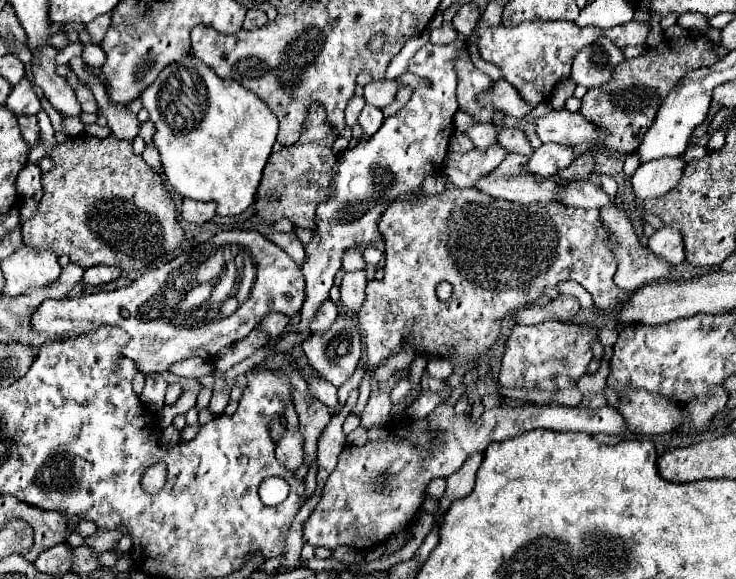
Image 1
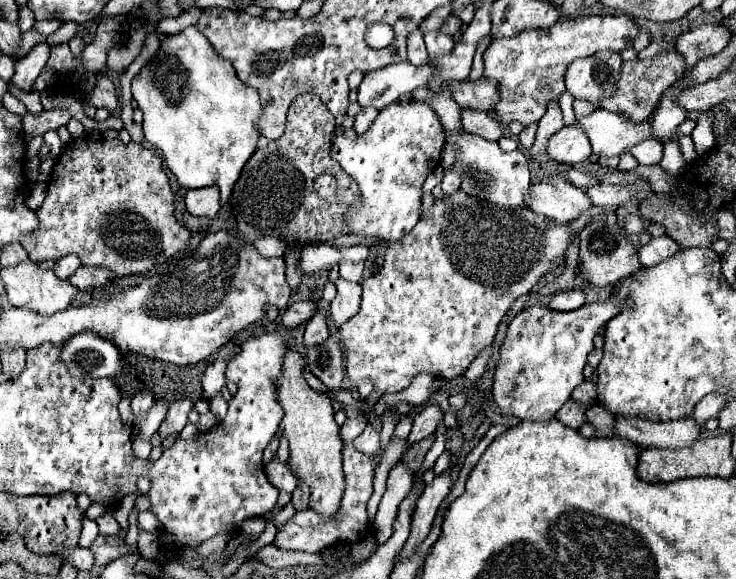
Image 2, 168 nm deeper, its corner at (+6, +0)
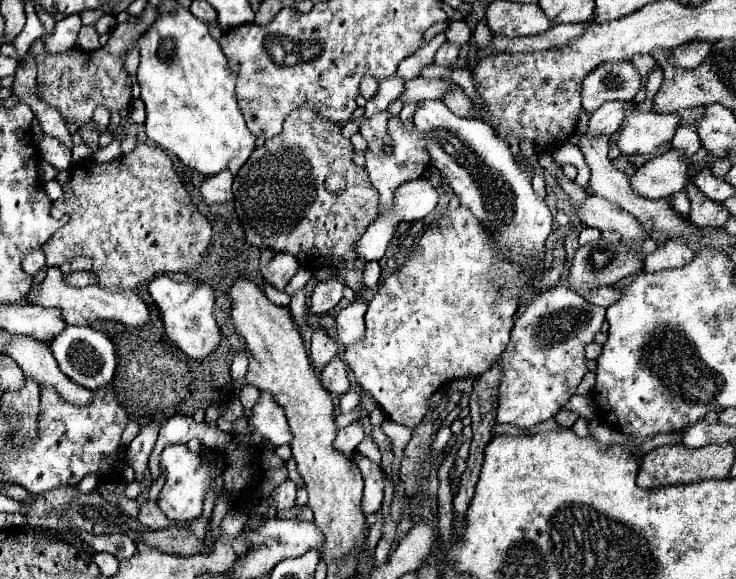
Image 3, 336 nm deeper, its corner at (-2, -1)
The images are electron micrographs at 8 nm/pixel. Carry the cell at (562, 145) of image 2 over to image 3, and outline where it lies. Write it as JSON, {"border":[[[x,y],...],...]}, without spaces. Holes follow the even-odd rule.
{"border":[[[608,101],[598,111],[592,113],[586,133],[592,135],[612,135],[620,129],[626,109],[636,107],[634,101]]]}

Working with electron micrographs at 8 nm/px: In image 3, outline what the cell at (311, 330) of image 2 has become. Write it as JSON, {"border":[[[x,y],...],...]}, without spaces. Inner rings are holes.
{"border":[[[318,327],[312,335],[312,347],[310,347],[310,359],[312,359],[312,365],[316,371],[322,371],[324,365],[336,355],[338,347],[336,347],[336,341],[328,337],[328,333]]]}

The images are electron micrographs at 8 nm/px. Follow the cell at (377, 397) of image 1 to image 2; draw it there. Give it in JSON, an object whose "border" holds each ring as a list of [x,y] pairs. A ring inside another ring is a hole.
{"border":[[[364,414],[346,420],[346,422],[342,424],[342,428],[340,428],[340,436],[342,436],[344,444],[348,444],[348,442],[352,442],[356,436],[360,436],[360,434],[364,432],[366,424],[368,424],[368,418],[366,418]]]}

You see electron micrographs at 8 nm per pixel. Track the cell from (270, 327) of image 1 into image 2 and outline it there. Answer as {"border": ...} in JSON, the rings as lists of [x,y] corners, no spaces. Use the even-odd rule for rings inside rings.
{"border":[[[294,302],[290,308],[284,310],[282,314],[282,324],[286,328],[296,328],[300,326],[304,320],[308,320],[316,310],[316,304],[314,302]]]}

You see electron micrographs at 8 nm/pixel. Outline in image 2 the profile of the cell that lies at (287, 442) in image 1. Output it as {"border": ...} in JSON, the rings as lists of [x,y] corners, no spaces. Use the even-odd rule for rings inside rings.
{"border":[[[274,458],[274,460],[270,460],[270,462],[266,464],[264,472],[266,472],[268,480],[272,482],[272,486],[276,486],[278,490],[294,492],[298,480],[296,480],[296,476],[288,470],[288,464],[286,464],[286,462],[280,462],[278,458]]]}

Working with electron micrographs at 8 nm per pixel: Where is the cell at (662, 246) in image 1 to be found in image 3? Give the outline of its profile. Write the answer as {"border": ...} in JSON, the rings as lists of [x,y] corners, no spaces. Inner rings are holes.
{"border":[[[668,239],[662,247],[658,247],[654,253],[650,253],[644,259],[644,271],[656,273],[662,269],[672,269],[672,267],[684,267],[690,263],[694,257],[694,251],[676,239]]]}

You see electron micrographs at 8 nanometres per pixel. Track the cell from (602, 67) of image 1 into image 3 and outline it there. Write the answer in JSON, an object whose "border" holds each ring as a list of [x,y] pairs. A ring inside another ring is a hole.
{"border":[[[630,61],[604,63],[592,71],[582,85],[582,107],[594,113],[604,101],[632,101],[642,85],[642,77]]]}

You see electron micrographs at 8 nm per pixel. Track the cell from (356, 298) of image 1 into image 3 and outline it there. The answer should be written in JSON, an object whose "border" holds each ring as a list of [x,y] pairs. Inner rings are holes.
{"border":[[[360,289],[356,295],[358,295],[358,299],[354,303],[350,303],[348,307],[344,307],[336,317],[338,337],[344,343],[344,347],[364,339],[364,313],[366,313],[368,303],[362,299],[364,289]]]}

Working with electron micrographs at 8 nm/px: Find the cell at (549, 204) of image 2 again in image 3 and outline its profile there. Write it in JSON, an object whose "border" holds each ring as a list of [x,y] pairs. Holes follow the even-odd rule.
{"border":[[[588,195],[580,205],[574,205],[574,213],[584,225],[600,231],[616,231],[624,241],[644,241],[652,237],[642,229],[636,217],[596,195]]]}

